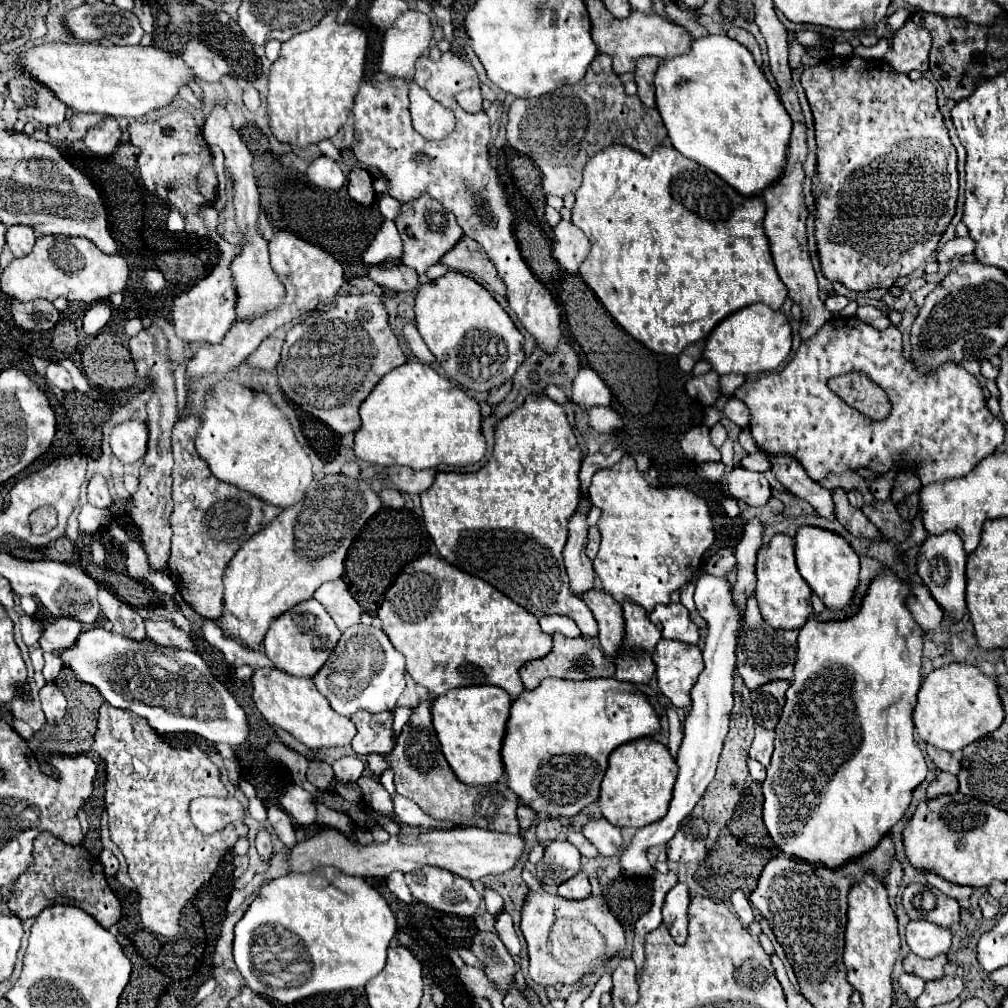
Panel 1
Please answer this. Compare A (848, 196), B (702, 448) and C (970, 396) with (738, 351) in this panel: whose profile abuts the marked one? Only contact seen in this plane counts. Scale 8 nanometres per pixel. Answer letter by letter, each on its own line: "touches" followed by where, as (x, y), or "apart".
A: apart
B: apart
C: touches (768, 371)

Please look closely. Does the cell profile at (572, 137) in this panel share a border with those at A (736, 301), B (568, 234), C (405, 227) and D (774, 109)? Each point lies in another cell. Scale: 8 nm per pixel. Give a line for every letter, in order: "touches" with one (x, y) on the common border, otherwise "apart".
A: touches (612, 145)
B: apart
C: apart
D: touches (663, 121)

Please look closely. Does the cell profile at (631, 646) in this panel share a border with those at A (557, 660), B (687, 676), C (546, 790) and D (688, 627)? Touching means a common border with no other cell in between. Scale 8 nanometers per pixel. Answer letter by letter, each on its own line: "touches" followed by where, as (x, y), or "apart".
A: touches (616, 667)
B: touches (652, 657)
C: touches (622, 680)
D: touches (655, 625)

